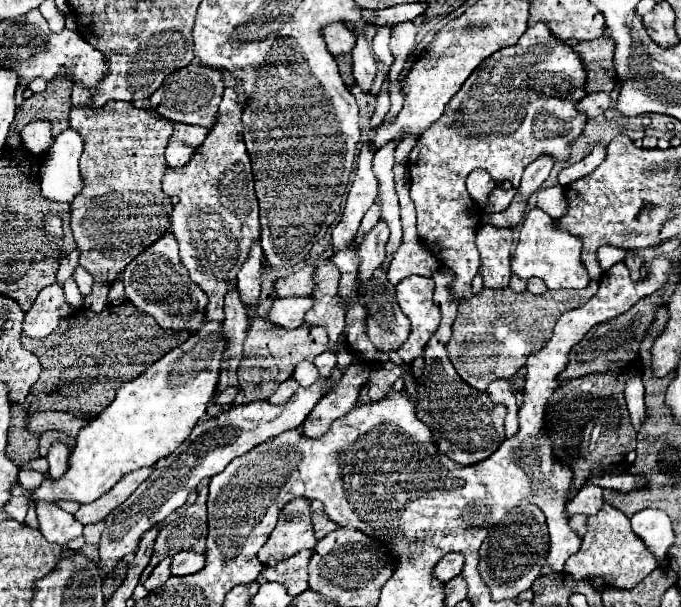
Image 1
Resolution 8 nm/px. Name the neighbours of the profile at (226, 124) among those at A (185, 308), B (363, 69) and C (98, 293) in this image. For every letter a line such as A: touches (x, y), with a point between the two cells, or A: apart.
A: touches (189, 274)
B: apart
C: touches (161, 184)

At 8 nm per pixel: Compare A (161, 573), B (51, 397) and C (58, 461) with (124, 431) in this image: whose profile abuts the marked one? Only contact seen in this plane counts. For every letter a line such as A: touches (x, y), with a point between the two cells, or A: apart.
A: apart
B: touches (137, 377)
C: touches (65, 469)

